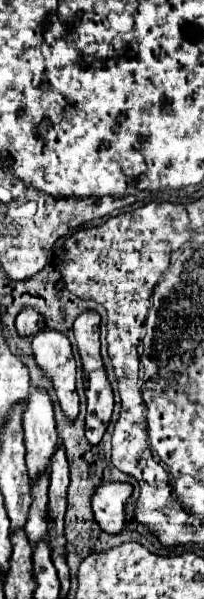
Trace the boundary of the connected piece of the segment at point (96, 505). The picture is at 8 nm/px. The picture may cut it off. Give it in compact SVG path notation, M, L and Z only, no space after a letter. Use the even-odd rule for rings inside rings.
M108 482L100 486L92 498L92 510L98 526L108 534L120 534L126 526L126 502L132 496L130 484Z

